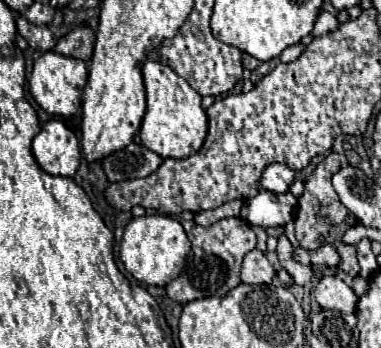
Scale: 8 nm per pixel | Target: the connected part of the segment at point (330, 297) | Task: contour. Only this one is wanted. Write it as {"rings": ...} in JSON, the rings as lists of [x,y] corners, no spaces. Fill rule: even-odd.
{"rings":[[[324,276],[316,286],[314,298],[320,304],[320,308],[338,312],[354,312],[358,302],[358,296],[352,292],[352,288],[336,276]]]}

